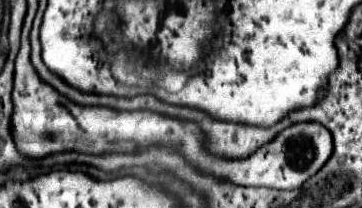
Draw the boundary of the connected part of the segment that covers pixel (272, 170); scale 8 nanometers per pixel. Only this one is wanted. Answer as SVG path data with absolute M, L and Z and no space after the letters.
M319 123L293 125L285 131L281 131L279 137L275 137L269 145L263 145L257 153L253 153L253 157L247 157L241 161L221 161L221 159L211 161L213 173L207 173L207 175L213 175L219 181L229 181L233 185L243 185L243 187L271 187L271 189L291 191L291 189L301 189L329 161L331 153L333 153L333 137L323 125L319 125Z

